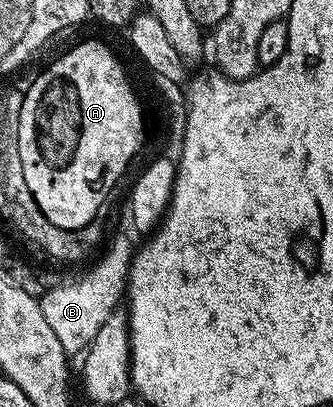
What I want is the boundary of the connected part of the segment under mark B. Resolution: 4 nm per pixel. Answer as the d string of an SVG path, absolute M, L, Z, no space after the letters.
M118 234L112 248L92 267L88 274L72 284L45 291L40 300L43 316L49 321L54 336L70 356L83 353L98 334L102 324L119 307L127 289L129 268L132 266L134 245L128 235Z

